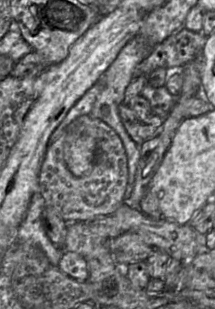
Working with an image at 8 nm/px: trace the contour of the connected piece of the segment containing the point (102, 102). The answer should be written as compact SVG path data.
M140 35L134 37L122 48L122 50L119 52L117 57L103 75L104 86L100 94L97 96L91 111L91 115L93 117L103 120L106 124L115 130L125 147L128 160L128 184L124 195L124 201L130 199L133 193L136 172L140 160L140 146L134 142L134 140L126 131L120 118L119 106L123 103L126 88L137 73L137 66L147 56L151 48L152 46L150 46L149 43Z

